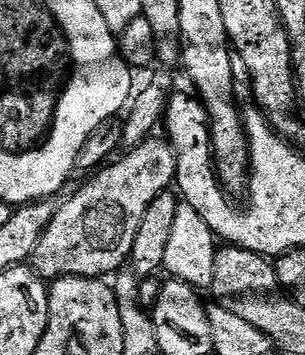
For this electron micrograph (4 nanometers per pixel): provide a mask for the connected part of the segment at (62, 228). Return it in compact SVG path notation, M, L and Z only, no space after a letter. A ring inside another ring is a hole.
M162 137L146 139L125 153L126 159L103 166L87 187L80 188L63 207L55 210L32 256L33 270L43 279L53 281L69 275L85 279L110 277L127 266L148 205L171 190L176 157Z

